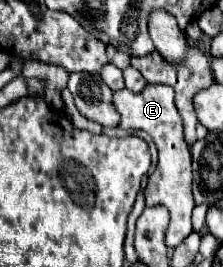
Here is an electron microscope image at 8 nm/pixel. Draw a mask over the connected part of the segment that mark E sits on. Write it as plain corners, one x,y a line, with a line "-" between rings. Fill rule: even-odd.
146,85
140,93
120,89
114,93
114,107
122,115
122,129
140,129
146,131
158,151
158,165
156,171
150,175
146,191
148,201
162,203
170,211
170,223
166,229
166,247
172,249
192,233
190,215
194,209
194,199
190,193
192,185
192,165
190,165
190,147
182,137
182,119
178,117
174,105
174,89
166,85

